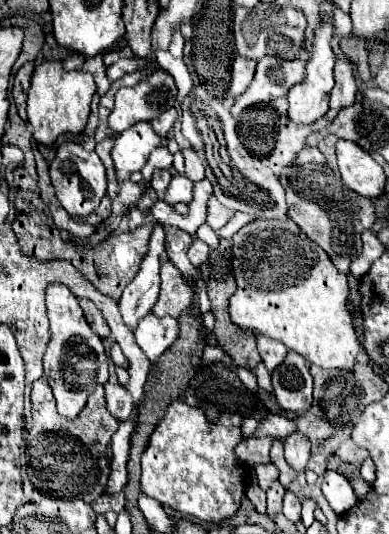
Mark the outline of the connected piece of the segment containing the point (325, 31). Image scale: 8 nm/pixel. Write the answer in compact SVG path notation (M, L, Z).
M323 20L321 28L317 30L315 36L317 38L315 38L315 44L313 44L311 60L307 64L305 82L301 82L299 86L293 86L287 94L287 100L289 100L287 116L295 124L313 124L319 118L323 118L325 112L329 110L329 92L333 88L333 66L335 66L335 54L331 50L331 26Z

